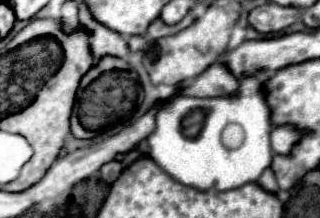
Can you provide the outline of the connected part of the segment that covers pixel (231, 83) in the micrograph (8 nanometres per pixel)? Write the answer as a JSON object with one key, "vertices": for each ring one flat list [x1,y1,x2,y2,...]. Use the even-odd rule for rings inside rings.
{"vertices":[[220,62,212,64,208,70,204,70,200,76,196,76,192,80,192,84,182,86,182,90,180,90,180,94,200,96,200,98,234,96,234,92,238,92,238,80]]}

